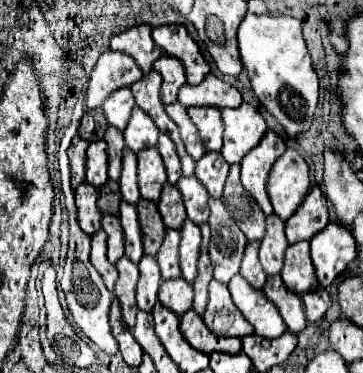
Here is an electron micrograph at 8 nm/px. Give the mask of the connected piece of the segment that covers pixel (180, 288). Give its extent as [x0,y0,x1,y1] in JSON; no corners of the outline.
[159,278,193,316]

